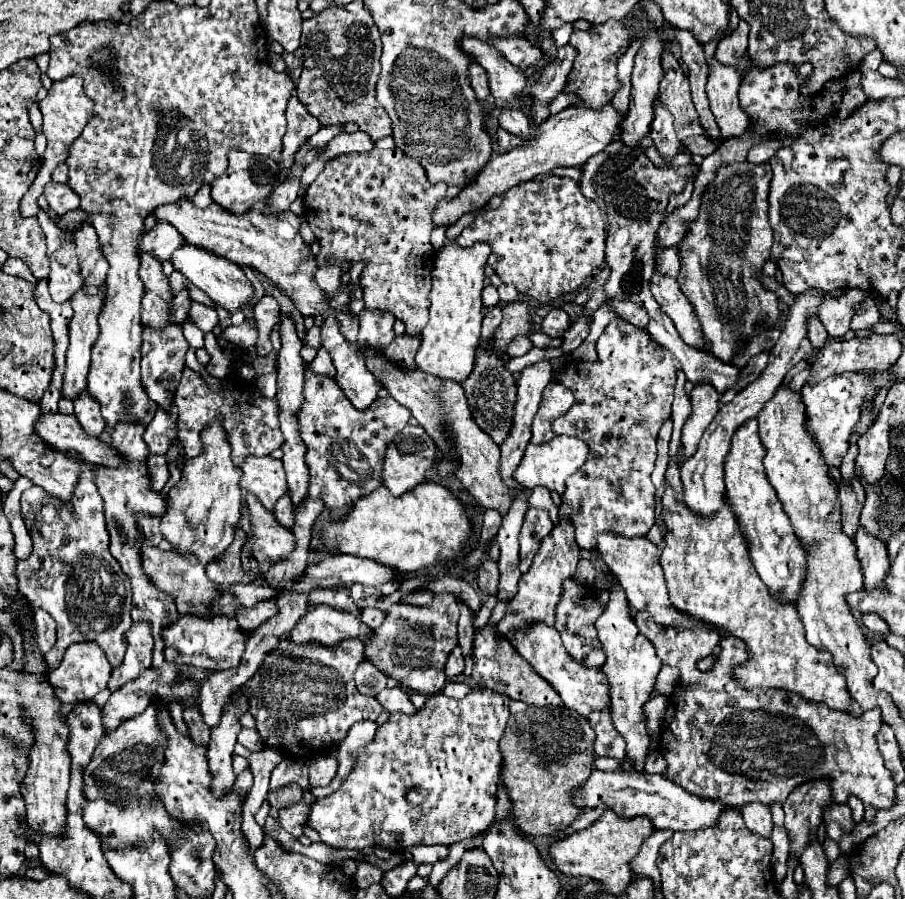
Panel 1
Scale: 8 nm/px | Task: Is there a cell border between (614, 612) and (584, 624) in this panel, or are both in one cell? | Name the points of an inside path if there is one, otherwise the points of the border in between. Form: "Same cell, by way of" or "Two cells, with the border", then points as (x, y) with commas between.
Two cells, with the border (601, 668), (604, 665), (604, 662), (606, 661), (606, 651), (603, 651), (602, 643), (599, 643), (595, 623), (596, 620), (602, 615), (605, 606)

